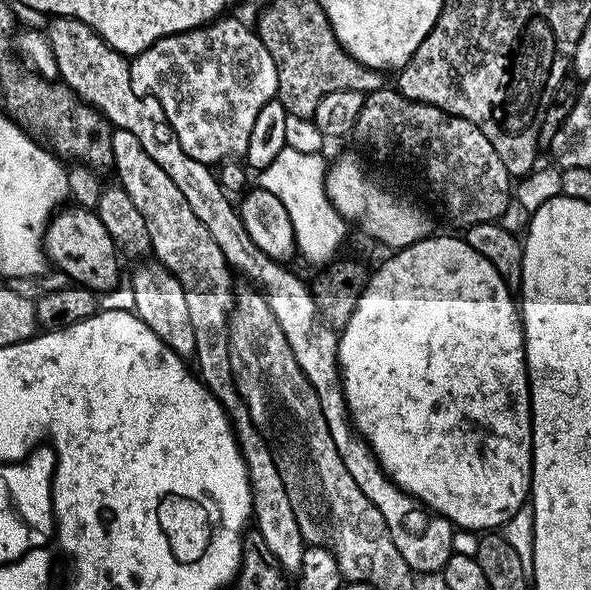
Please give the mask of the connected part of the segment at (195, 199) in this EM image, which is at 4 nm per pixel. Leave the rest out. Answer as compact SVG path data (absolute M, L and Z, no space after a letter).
M58 16L47 22L46 35L54 54L55 71L60 71L59 79L73 94L101 112L113 129L130 130L130 134L134 134L134 138L142 142L142 150L146 150L146 154L150 154L150 158L154 158L154 162L158 162L158 166L166 170L174 186L182 190L182 198L186 198L190 210L198 214L198 222L202 222L202 226L210 230L210 238L218 242L218 250L222 250L229 269L249 276L253 280L249 281L264 293L270 310L274 310L274 318L278 318L278 326L282 326L282 334L286 334L286 342L290 342L290 348L298 358L298 366L302 366L302 374L306 374L306 382L310 382L310 386L314 386L314 394L318 394L318 403L322 406L326 426L330 426L330 436L334 438L338 458L342 458L350 478L354 478L358 490L362 490L362 494L370 498L371 504L382 510L390 538L394 538L398 554L406 558L413 573L440 574L453 554L454 526L446 517L426 508L423 502L389 480L373 454L372 447L353 428L344 387L340 381L340 363L336 357L338 336L322 322L318 306L314 306L311 287L302 277L295 276L288 266L262 254L262 250L258 250L258 246L250 242L250 234L246 234L242 226L239 211L234 207L233 201L232 204L228 201L229 193L221 187L213 169L190 158L190 154L182 150L160 103L154 97L143 96L134 90L130 82L130 64L124 55L109 46L90 26L72 16Z

